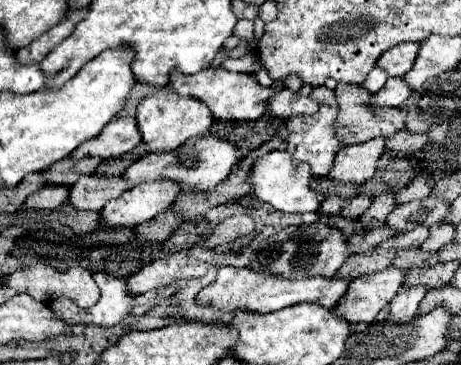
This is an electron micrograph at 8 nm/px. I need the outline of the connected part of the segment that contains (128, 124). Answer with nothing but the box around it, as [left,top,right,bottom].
[72,118,140,158]

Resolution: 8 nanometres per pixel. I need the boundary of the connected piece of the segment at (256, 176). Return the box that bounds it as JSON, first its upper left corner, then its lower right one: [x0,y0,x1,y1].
[248,150,322,214]

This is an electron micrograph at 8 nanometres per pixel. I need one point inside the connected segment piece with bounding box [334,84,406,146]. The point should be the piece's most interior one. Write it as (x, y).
(355, 124)

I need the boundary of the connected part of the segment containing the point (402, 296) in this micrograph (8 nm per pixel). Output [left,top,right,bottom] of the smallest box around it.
[388,288,426,324]

